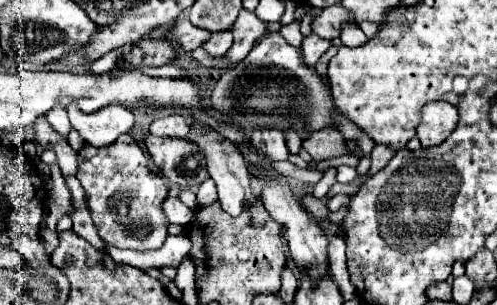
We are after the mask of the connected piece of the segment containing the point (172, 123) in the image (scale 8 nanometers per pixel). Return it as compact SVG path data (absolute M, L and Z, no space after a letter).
M167 115L159 117L149 127L151 135L165 135L165 137L187 137L189 123L183 115Z

